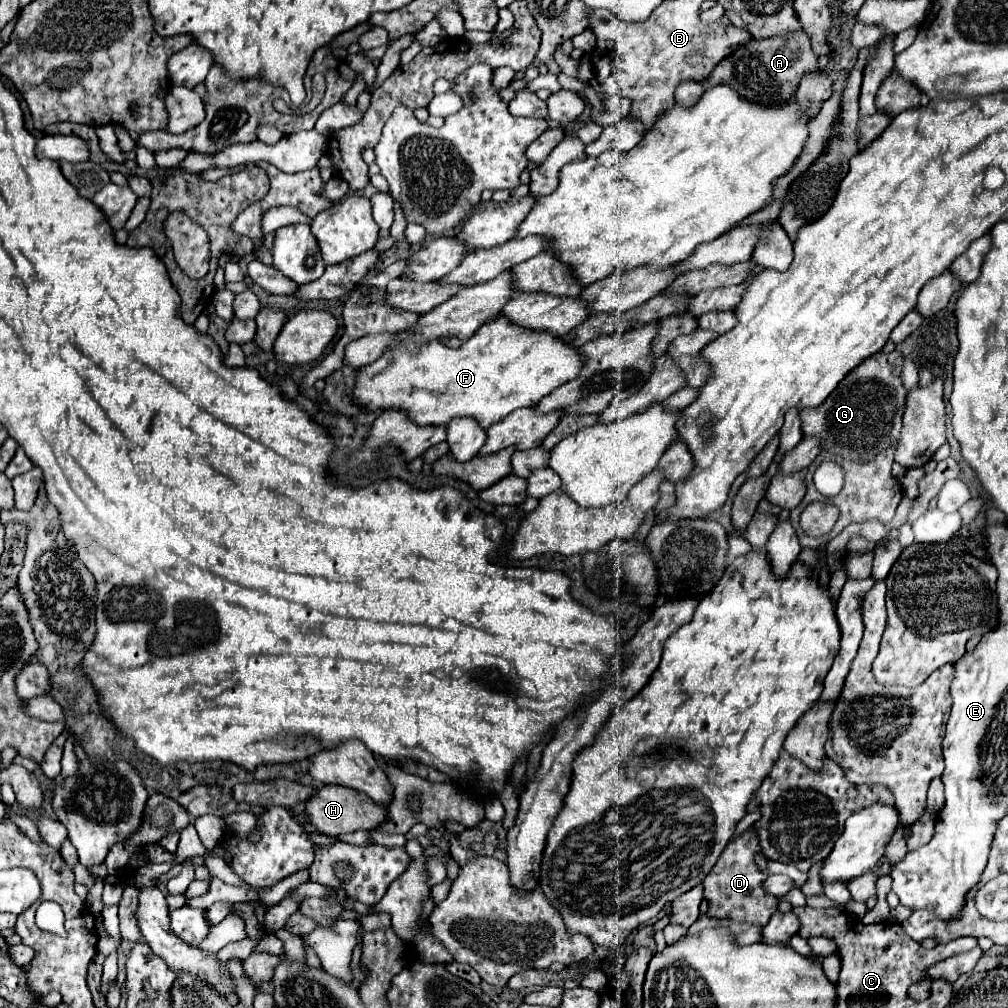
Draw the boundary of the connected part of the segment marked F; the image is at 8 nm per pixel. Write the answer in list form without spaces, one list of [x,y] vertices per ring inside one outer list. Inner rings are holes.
[[[510,271],[498,275],[492,281],[460,289],[454,297],[450,297],[442,305],[420,315],[416,327],[413,326],[398,333],[386,351],[382,353],[382,357],[376,359],[376,363],[370,363],[370,365],[358,369],[352,403],[358,403],[358,407],[368,409],[368,411],[400,409],[400,411],[408,413],[410,419],[420,427],[448,425],[454,417],[472,417],[480,423],[480,427],[488,429],[490,425],[502,421],[514,409],[532,407],[542,397],[546,397],[550,391],[554,391],[556,387],[564,385],[566,381],[576,379],[584,361],[574,347],[562,343],[560,337],[554,337],[552,333],[526,331],[522,327],[510,325],[506,319],[494,319],[500,313],[500,309],[514,295],[512,279],[508,275],[510,275]],[[470,335],[472,335],[472,339],[464,341],[458,349],[446,346],[441,340],[442,337],[464,339]]]

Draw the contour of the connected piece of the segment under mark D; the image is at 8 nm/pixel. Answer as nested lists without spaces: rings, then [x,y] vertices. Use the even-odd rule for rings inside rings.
[[[748,827],[742,835],[738,835],[734,841],[728,843],[724,853],[720,855],[718,863],[712,867],[710,875],[704,879],[704,897],[710,903],[708,913],[718,919],[734,919],[734,921],[748,921],[748,923],[758,923],[764,925],[768,919],[774,915],[778,909],[778,899],[756,899],[762,895],[770,895],[764,891],[762,883],[766,881],[766,873],[760,871],[756,865],[756,855],[760,851],[760,843],[756,839],[756,829]]]

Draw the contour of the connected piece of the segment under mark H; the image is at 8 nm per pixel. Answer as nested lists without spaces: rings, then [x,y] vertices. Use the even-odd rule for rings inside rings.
[[[324,785],[320,787],[306,803],[304,813],[310,817],[310,823],[316,825],[324,835],[340,835],[340,833],[354,833],[354,831],[372,831],[388,819],[388,807],[380,807],[380,803],[372,803],[368,795],[352,791],[340,785]]]

